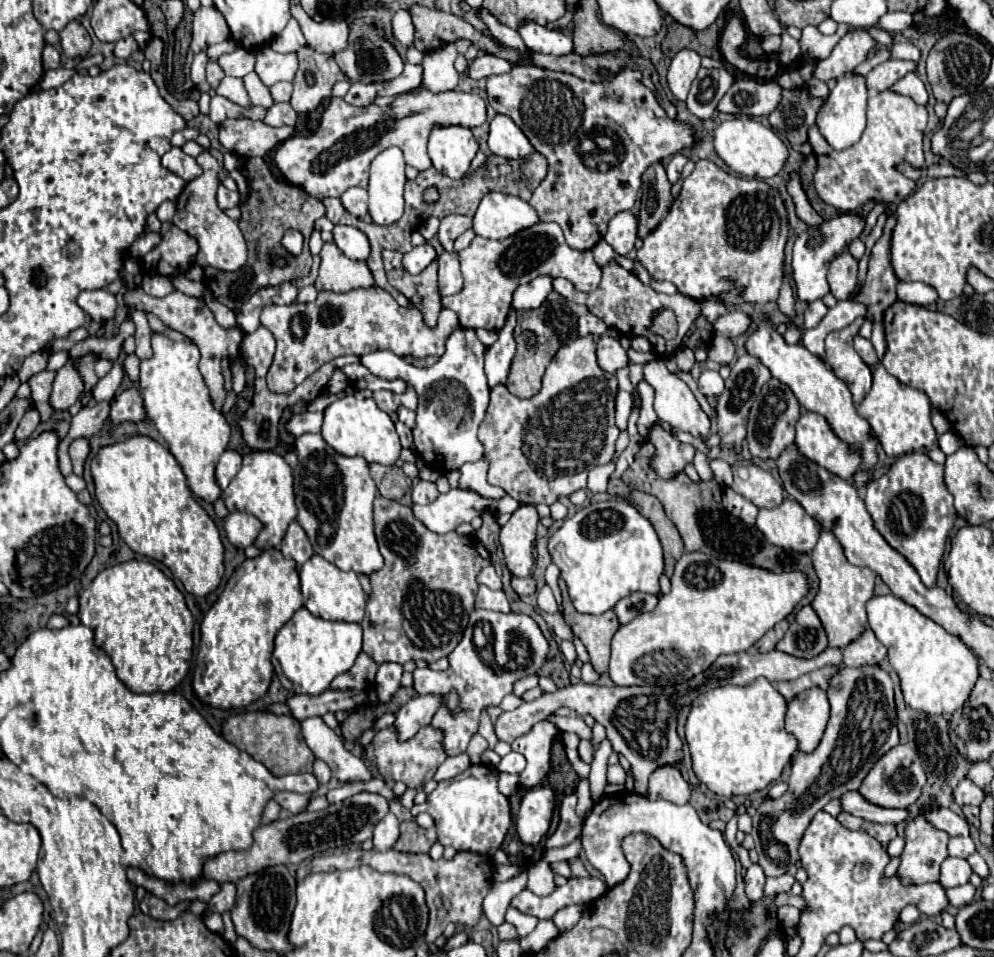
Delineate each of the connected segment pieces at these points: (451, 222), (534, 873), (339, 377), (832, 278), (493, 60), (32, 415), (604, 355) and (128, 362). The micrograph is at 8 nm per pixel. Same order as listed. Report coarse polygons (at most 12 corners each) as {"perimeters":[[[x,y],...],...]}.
{"perimeters":[[[450,214],[440,220],[438,240],[454,252],[454,240],[472,228],[470,216]],[[540,860],[528,868],[526,888],[538,896],[554,892],[554,872]],[[342,370],[332,374],[328,390],[332,394],[342,392],[348,386],[348,378]],[[850,252],[830,262],[828,284],[836,300],[848,300],[858,274]],[[482,54],[468,66],[472,80],[510,72],[504,58]],[[36,408],[24,414],[14,442],[24,442],[40,424]],[[616,338],[598,340],[598,364],[614,374],[628,366],[626,350]],[[134,354],[124,356],[128,378],[136,384],[140,360]]]}

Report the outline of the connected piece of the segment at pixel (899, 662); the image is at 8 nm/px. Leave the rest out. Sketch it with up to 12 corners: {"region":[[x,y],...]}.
{"region":[[892,594],[870,598],[906,704],[962,708],[978,660],[958,636]]}

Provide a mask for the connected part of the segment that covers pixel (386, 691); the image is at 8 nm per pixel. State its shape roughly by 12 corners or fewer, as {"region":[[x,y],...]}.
{"region":[[378,666],[375,686],[380,702],[388,702],[400,688],[402,666]]}

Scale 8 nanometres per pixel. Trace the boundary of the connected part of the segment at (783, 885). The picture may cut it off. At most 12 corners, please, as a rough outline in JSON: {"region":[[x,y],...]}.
{"region":[[782,874],[768,878],[764,886],[766,896],[788,892],[794,884],[794,876]]}

